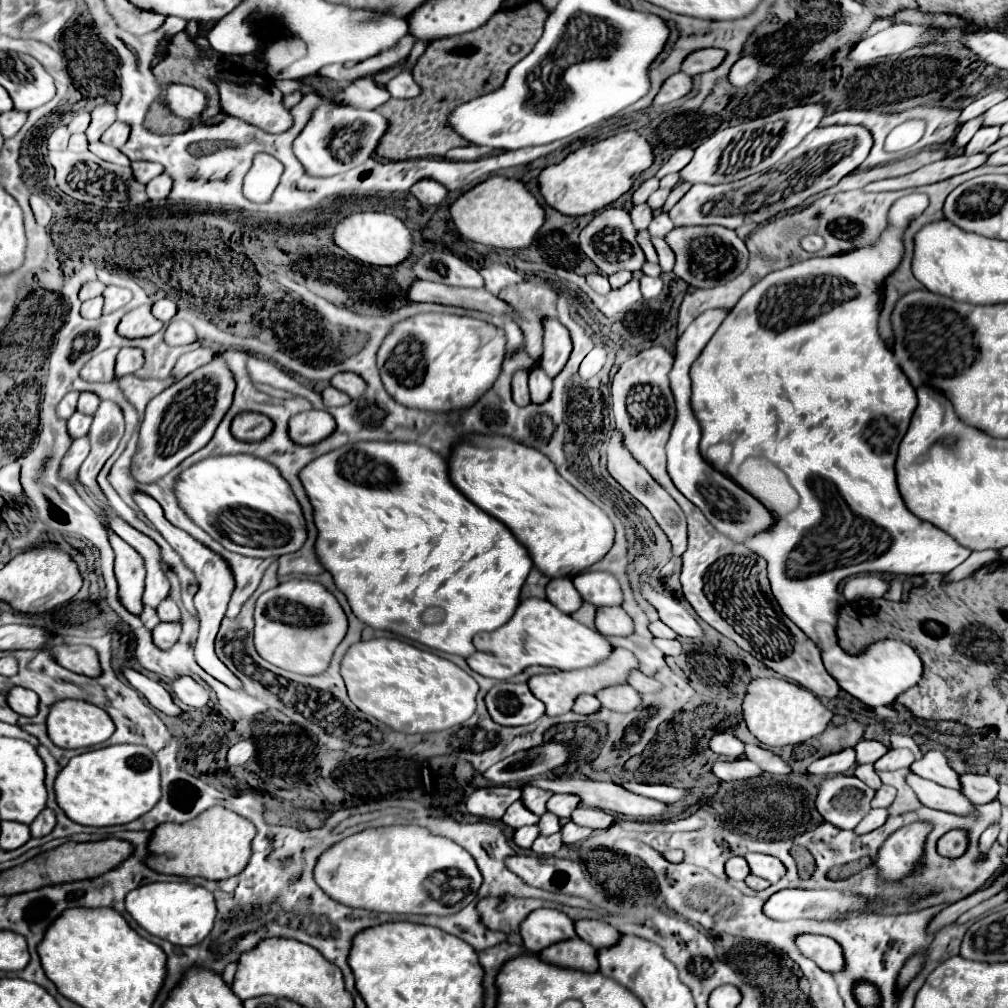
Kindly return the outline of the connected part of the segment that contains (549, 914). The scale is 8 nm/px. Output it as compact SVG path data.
M535 910L521 924L521 936L527 950L539 954L545 946L559 944L563 940L577 938L575 924L569 916L559 910Z

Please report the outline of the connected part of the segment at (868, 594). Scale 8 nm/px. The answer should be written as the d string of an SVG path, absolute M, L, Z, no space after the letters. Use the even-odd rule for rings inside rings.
M865 574L865 576L849 578L845 588L843 588L843 596L847 600L853 600L853 598L877 600L877 598L883 598L889 588L891 586L889 586L887 580L883 580L879 576L873 576L873 574Z

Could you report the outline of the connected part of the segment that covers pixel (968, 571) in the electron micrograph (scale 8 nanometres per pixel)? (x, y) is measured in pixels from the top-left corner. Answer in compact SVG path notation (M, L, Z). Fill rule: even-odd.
M983 550L983 552L973 552L963 564L959 564L955 570L947 572L943 576L943 582L957 582L967 576L971 576L975 570L979 570L983 564L989 564L997 558L997 550Z

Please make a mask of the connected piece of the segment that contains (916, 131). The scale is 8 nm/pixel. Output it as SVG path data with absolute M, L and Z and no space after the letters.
M907 120L901 126L897 126L885 140L885 150L889 152L897 152L897 150L905 150L909 146L913 146L925 130L925 122L923 120Z

